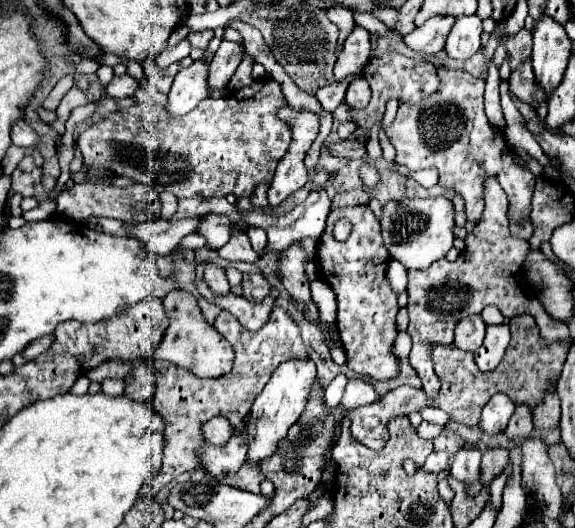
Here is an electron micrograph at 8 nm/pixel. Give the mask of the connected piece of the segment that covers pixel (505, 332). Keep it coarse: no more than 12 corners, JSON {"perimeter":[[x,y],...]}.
{"perimeter":[[506,325],[486,327],[486,339],[474,353],[480,371],[492,371],[510,343]]}

